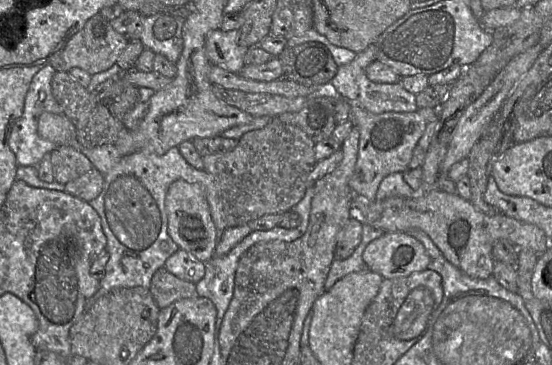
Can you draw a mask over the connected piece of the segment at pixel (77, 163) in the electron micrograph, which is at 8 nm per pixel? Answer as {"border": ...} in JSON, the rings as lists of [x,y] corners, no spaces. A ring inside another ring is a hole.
{"border":[[[61,146],[50,154],[55,181],[65,185],[93,168],[78,146]]]}

